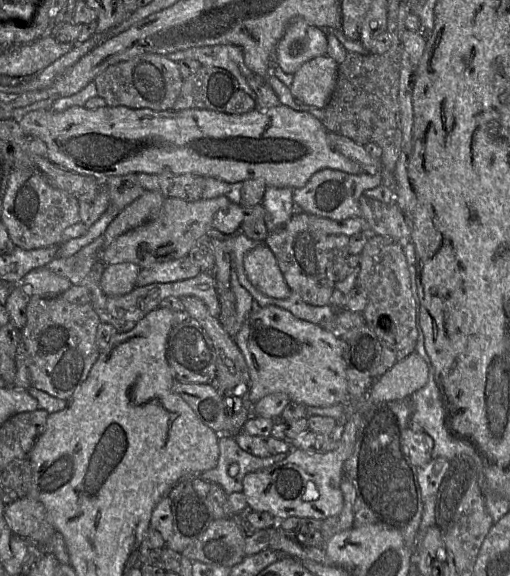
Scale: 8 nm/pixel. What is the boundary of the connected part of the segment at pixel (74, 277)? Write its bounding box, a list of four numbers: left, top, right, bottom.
[44,236,104,286]

